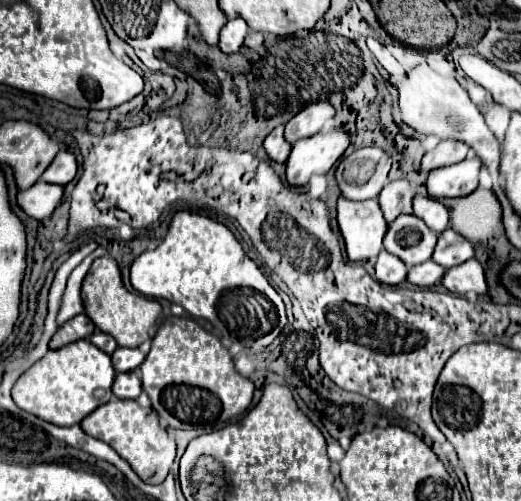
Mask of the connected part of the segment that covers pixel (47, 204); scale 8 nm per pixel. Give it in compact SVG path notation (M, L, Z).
M36 181L32 187L18 191L16 201L18 201L18 207L26 215L30 215L36 221L42 221L52 215L52 211L56 209L56 205L62 199L62 193L64 193L64 187L60 185Z

